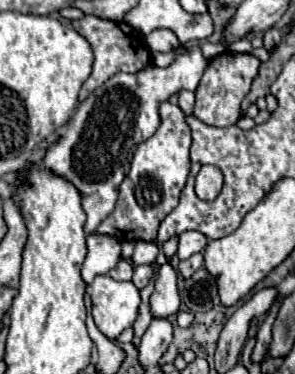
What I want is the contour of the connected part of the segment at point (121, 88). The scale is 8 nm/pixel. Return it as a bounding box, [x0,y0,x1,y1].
[43,46,207,234]

